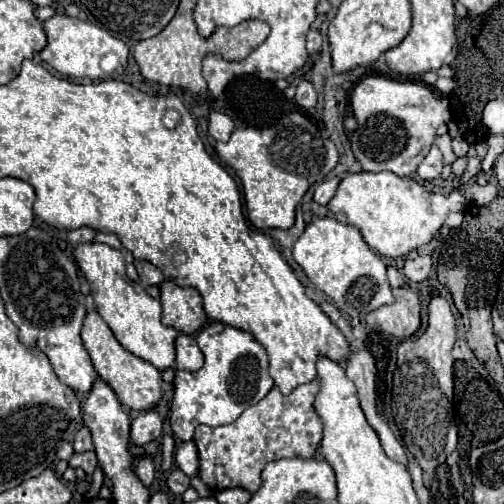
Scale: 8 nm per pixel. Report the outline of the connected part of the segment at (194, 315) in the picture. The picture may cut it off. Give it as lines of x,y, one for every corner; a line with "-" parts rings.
164,281
160,285
160,303
162,323
174,327
180,333
196,335
206,323
202,297
196,289
178,287
172,281

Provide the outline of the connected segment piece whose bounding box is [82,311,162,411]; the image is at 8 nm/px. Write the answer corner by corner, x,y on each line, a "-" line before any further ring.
90,311
84,319
84,327
82,327
82,343
92,359
92,365
96,369
96,373
100,375
100,379
104,383
108,383
112,387
112,391
116,393
116,397
120,399
120,403
126,407
126,409
134,409
134,411
146,411
150,407
154,407
160,397
162,397
162,377
160,377
160,371
132,355
130,351
126,351
114,337
114,333
110,331
110,327
104,323
104,319
96,313
96,311

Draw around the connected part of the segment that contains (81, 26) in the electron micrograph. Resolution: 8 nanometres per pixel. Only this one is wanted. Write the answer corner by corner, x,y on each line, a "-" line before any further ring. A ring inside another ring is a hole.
54,15
44,21
44,33
48,37
48,45
44,47
40,57
48,65
52,65
60,75
74,79
88,77
92,81
98,81
116,77
128,66
128,45
97,23
80,21
68,15

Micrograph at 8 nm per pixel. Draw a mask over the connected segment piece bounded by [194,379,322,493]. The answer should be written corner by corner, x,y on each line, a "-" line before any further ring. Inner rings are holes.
318,379
296,387
288,397
284,397
278,387
272,387
262,401
248,407
234,423
220,427
198,425
194,433
194,443
200,457
198,477
212,491
242,487
250,493
256,493
260,487
260,473
268,461
292,457
312,459
318,443
322,441
322,421
314,409
318,391

